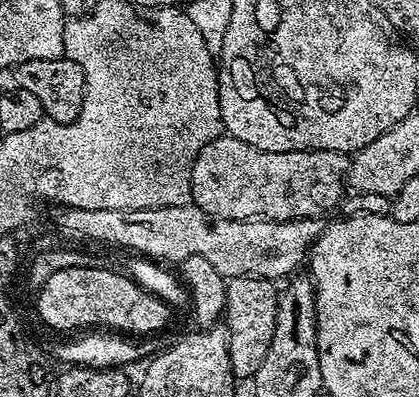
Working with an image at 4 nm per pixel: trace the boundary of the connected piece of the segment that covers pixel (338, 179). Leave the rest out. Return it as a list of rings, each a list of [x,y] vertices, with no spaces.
[[[222,133],[218,139],[203,145],[195,157],[191,173],[192,202],[215,219],[266,219],[279,223],[325,217],[346,194],[343,176],[349,165],[350,160],[339,152],[263,152],[247,145],[247,141]]]

